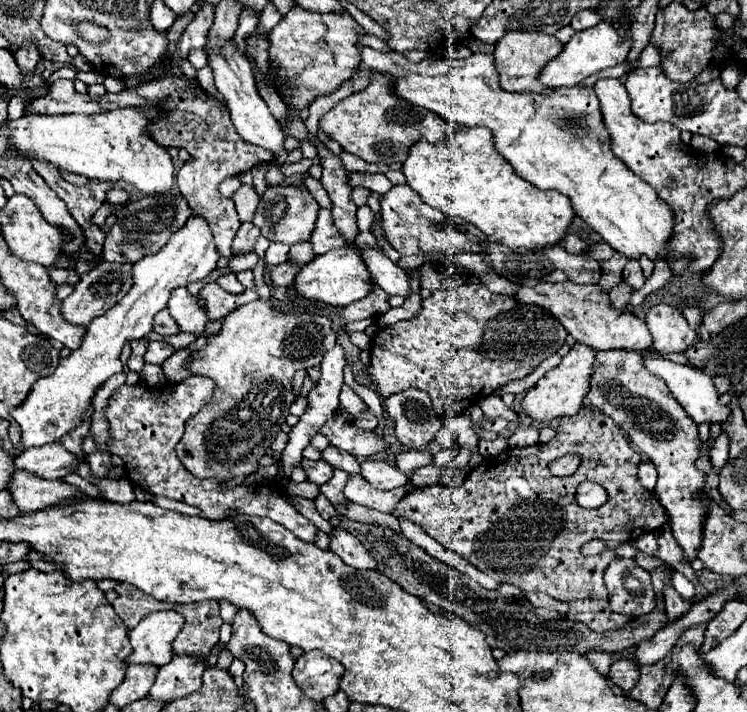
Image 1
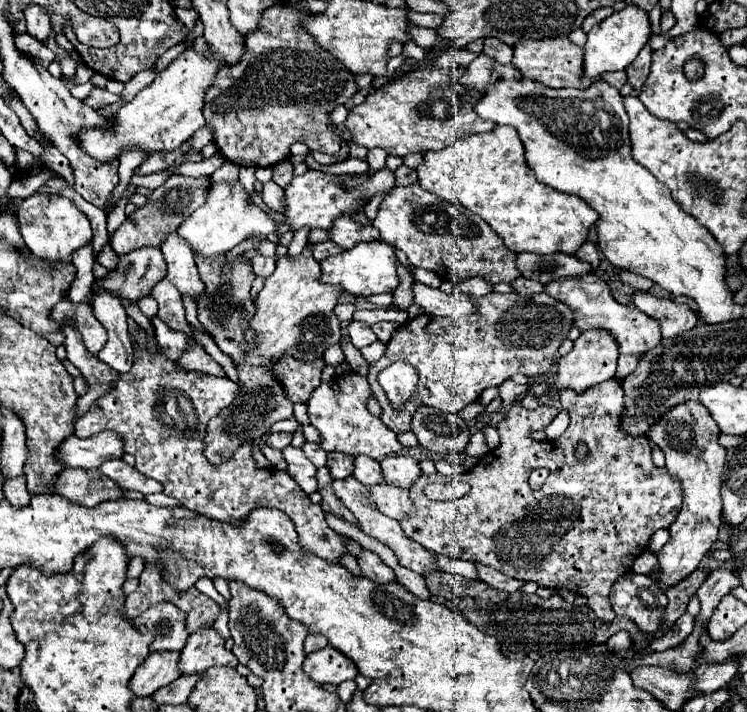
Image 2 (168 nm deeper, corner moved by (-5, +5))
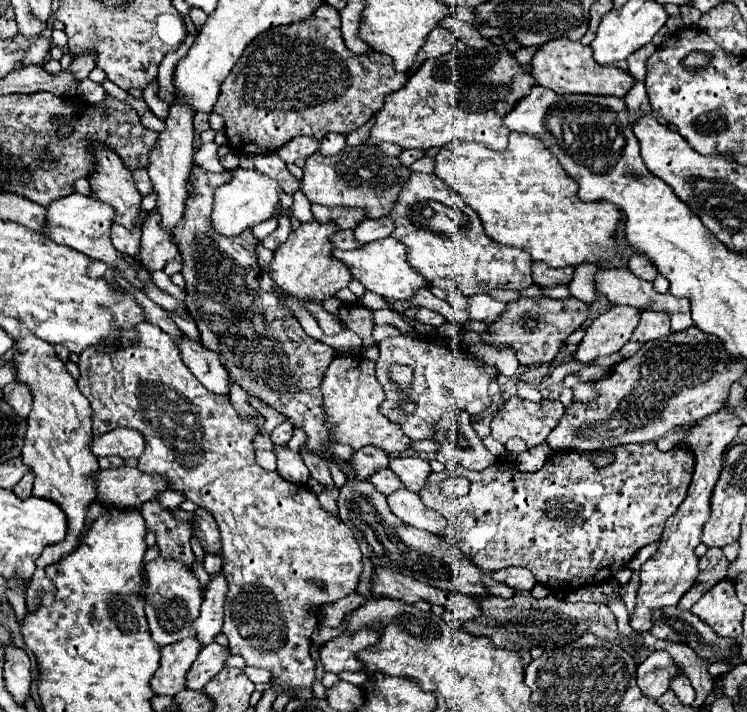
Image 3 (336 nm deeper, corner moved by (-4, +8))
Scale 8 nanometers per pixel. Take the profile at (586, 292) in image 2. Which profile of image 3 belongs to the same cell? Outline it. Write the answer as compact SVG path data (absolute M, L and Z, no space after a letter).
M643 310L641 312L641 320L639 320L639 326L635 328L631 340L623 346L621 354L625 358L633 356L643 342L649 342L649 340L657 340L659 336L665 336L669 334L669 316L663 314L663 312L653 312L653 310Z

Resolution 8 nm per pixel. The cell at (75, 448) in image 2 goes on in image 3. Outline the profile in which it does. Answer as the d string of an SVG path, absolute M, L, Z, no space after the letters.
M113 428L111 432L93 436L89 448L97 458L103 458L103 456L137 458L143 452L145 444L143 444L141 432L131 428Z

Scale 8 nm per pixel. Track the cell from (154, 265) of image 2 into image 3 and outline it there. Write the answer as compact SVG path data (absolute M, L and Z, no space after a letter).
M151 212L143 228L141 248L139 248L137 258L149 272L155 272L155 270L163 270L165 264L171 262L175 256L177 256L175 242L171 240L171 236L165 236L161 228L157 228L157 216L153 216Z

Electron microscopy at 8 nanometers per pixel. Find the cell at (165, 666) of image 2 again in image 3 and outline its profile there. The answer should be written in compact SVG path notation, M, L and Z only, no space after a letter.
M187 638L161 648L161 662L151 678L151 690L155 694L173 696L185 688L185 672L195 662L201 644L195 638Z

